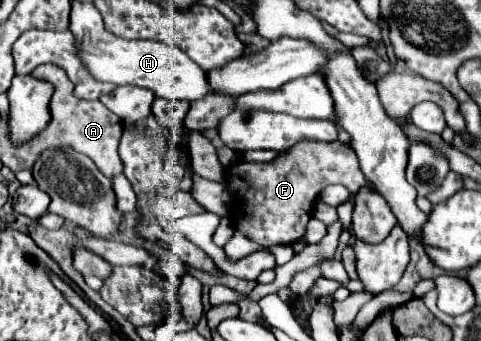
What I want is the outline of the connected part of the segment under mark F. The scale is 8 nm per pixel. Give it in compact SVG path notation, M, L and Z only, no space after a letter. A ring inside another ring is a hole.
M336 140L336 142L300 142L292 150L282 152L276 160L264 164L264 162L246 162L238 160L224 168L224 182L232 194L234 200L234 224L238 230L244 230L252 242L262 246L276 246L276 244L292 244L300 238L304 238L306 222L312 216L312 206L318 198L318 194L330 186L330 184L342 184L352 194L366 184L366 178L360 170L358 158L352 150L352 146Z

